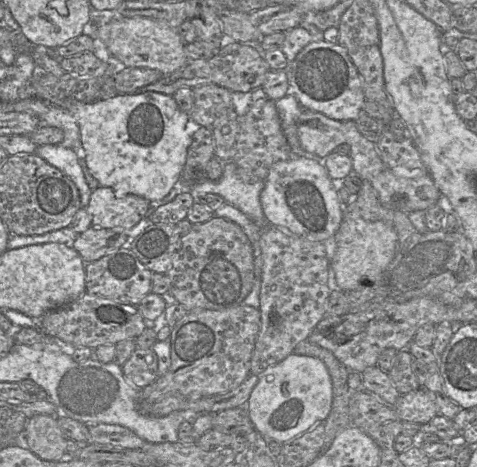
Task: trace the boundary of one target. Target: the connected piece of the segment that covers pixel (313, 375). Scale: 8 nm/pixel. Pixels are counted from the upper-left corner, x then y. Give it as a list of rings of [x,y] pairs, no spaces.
[[[293,352],[258,376],[246,411],[254,428],[269,442],[285,444],[316,423],[324,422],[331,409],[332,396],[332,380],[324,362]]]

